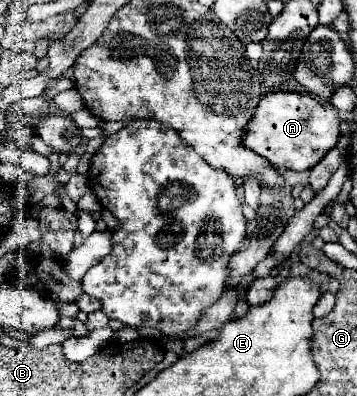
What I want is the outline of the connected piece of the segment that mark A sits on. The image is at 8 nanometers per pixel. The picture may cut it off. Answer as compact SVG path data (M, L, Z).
M275 91L261 97L253 117L243 131L241 143L277 167L307 171L337 145L341 135L339 123L341 119L331 105L297 91Z

